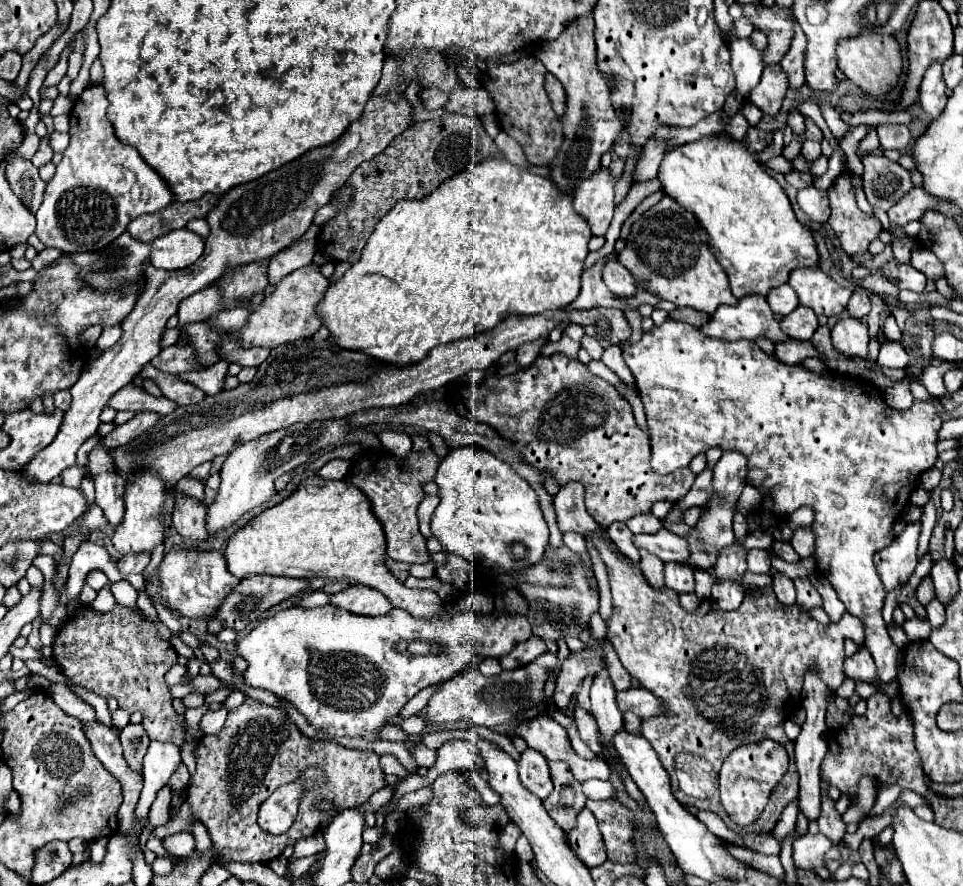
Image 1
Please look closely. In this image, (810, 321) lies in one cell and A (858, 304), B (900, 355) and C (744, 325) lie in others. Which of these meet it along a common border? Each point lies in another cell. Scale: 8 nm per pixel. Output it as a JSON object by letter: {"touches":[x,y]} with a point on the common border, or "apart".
{"A":"apart","B":"apart","C":{"touches":[782,330]}}

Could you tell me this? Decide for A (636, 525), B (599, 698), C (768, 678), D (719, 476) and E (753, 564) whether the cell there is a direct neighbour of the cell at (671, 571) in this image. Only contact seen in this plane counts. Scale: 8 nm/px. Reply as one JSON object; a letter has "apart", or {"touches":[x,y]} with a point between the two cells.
{"A":"apart","B":"apart","C":{"touches":[671,590]},"D":{"touches":[687,566]},"E":"apart"}

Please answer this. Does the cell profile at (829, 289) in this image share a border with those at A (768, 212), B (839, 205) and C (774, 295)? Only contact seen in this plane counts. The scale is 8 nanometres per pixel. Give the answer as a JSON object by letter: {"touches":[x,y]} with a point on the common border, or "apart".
{"A":{"touches":[799,268]},"B":"apart","C":{"touches":[794,292]}}

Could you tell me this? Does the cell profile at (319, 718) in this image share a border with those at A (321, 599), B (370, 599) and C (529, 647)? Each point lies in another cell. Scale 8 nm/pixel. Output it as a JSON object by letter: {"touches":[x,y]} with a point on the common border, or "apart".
{"A":{"touches":[310,608]},"B":{"touches":[359,614]},"C":{"touches":[514,646]}}

